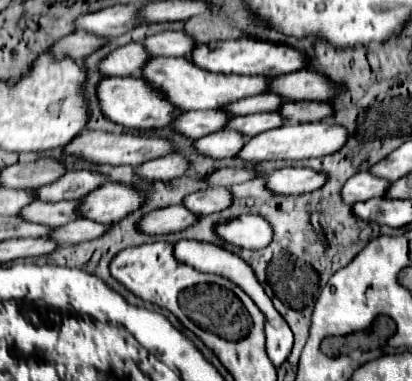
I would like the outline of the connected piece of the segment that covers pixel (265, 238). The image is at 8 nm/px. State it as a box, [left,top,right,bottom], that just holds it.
[216,215,272,249]

